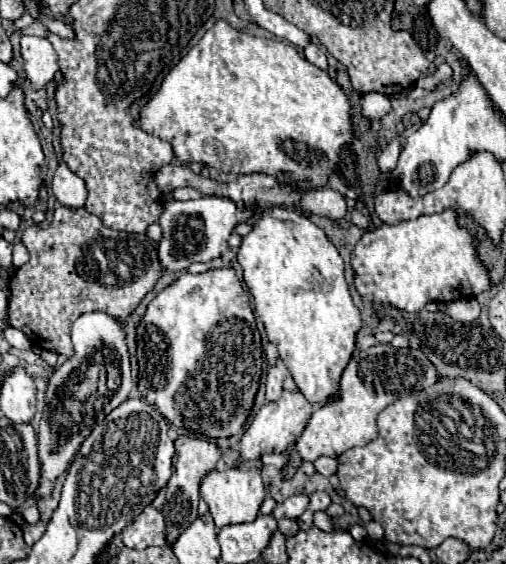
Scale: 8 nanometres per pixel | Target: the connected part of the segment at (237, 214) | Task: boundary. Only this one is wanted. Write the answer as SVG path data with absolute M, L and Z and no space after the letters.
M199 197L195 201L173 201L163 203L163 215L159 225L163 229L163 239L159 241L159 261L167 271L187 269L195 261L211 261L221 257L229 245L227 239L239 221L253 217L251 207L243 207L225 197Z

